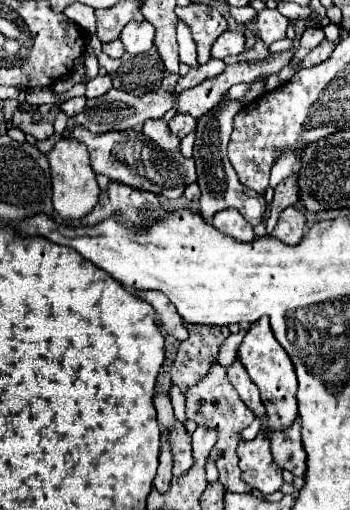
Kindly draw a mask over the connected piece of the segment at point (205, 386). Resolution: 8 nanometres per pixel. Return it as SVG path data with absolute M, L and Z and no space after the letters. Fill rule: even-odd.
M213 365L209 375L205 379L201 379L201 383L197 383L195 387L191 387L187 391L187 419L195 421L197 425L203 427L213 427L217 431L217 443L211 449L211 459L215 461L217 469L219 469L219 481L235 493L251 493L253 489L243 483L241 479L241 469L239 469L239 459L237 459L237 445L241 441L241 431L253 423L255 415L253 411L249 411L249 407L245 407L245 403L241 403L237 391L233 389L233 385L227 381L225 375L225 367L221 365Z

